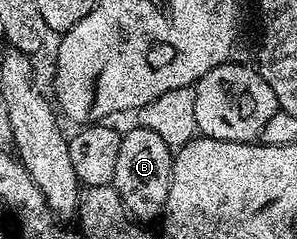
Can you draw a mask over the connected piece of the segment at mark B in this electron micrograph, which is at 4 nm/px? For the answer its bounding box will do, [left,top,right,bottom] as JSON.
[113,127,174,222]

